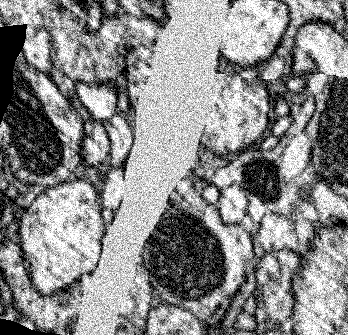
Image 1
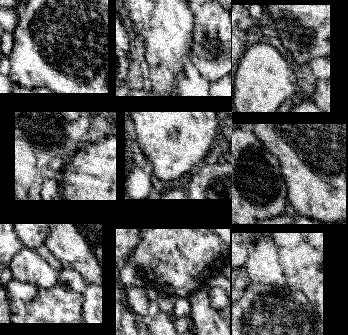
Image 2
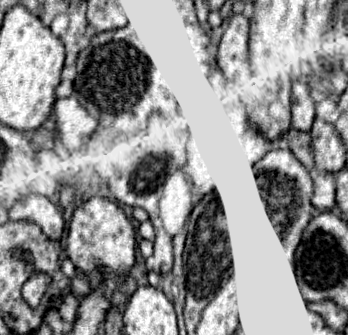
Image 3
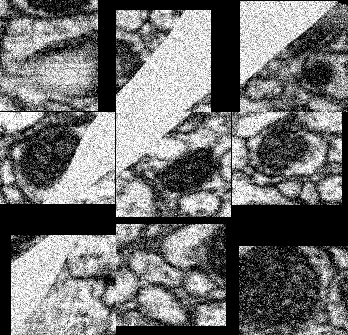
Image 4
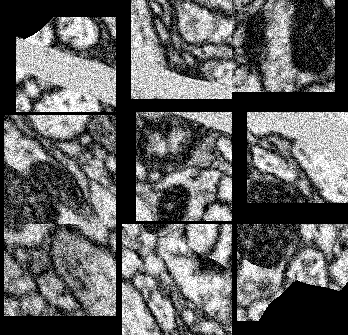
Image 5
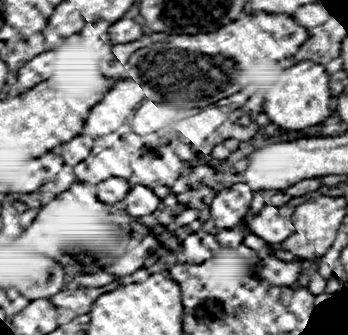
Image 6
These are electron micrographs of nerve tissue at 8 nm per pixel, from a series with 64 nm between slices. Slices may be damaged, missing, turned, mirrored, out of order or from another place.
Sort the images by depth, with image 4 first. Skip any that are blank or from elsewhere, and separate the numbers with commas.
4, 2, 1, 3, 5, 6

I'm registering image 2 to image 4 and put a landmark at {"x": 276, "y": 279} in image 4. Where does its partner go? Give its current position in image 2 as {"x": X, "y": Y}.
{"x": 65, "y": 35}

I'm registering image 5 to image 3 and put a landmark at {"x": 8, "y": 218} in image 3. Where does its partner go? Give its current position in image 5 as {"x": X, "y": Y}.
{"x": 232, "y": 41}

